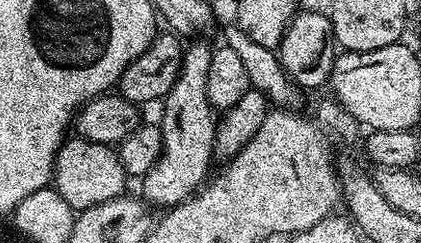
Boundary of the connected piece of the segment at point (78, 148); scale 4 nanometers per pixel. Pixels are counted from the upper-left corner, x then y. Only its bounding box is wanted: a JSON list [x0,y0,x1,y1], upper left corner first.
[53,136,129,212]

